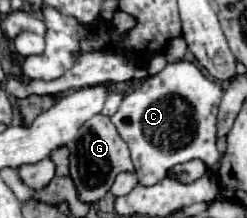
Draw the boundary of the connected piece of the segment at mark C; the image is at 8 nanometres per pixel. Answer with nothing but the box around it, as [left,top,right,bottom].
[110,61,222,185]

